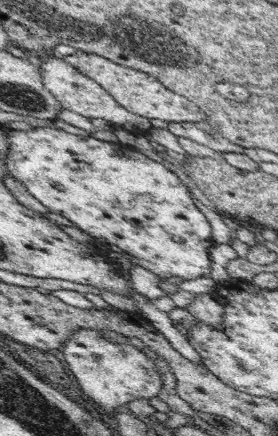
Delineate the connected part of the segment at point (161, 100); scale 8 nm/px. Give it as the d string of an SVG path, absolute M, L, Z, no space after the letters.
M78 51L71 56L59 56L65 63L72 65L81 74L95 80L106 92L128 112L147 119L165 120L165 122L207 122L203 110L195 102L169 90L159 80L149 74L135 71L106 60L98 54Z

